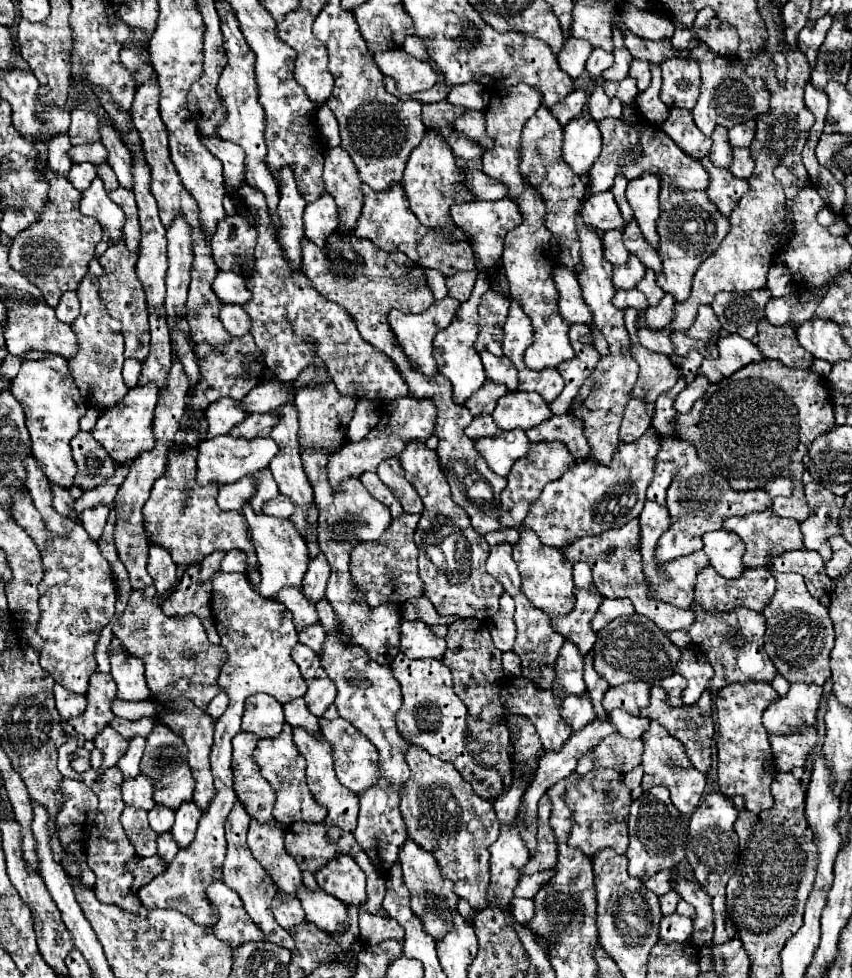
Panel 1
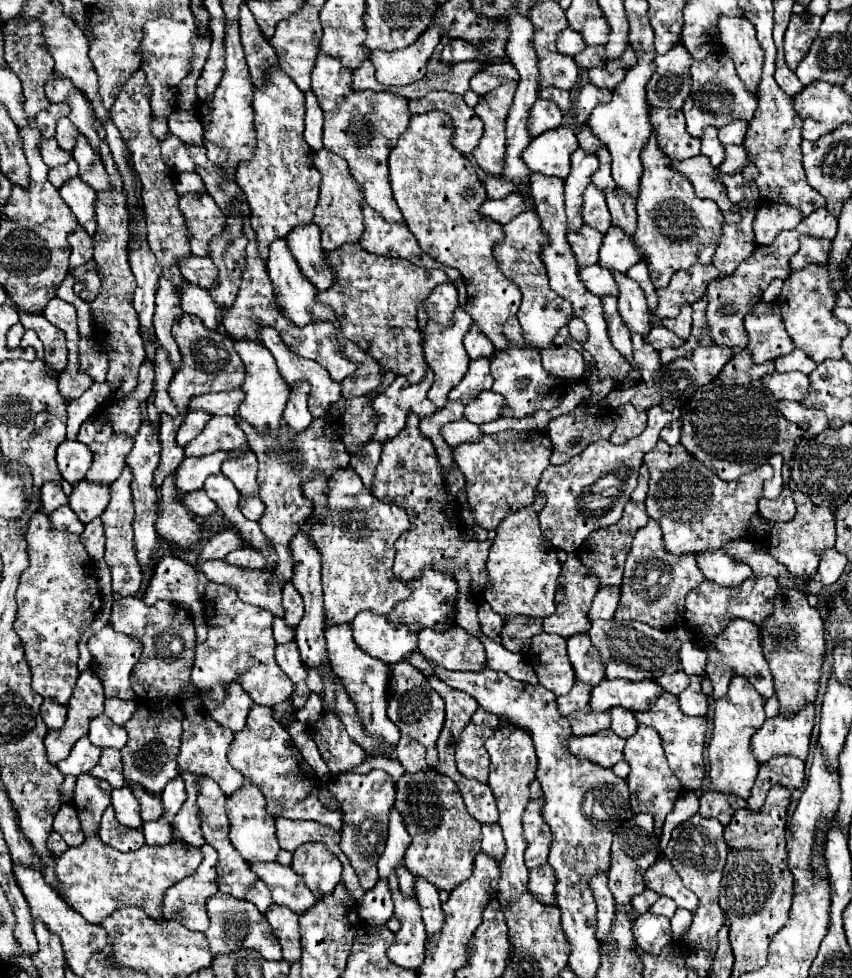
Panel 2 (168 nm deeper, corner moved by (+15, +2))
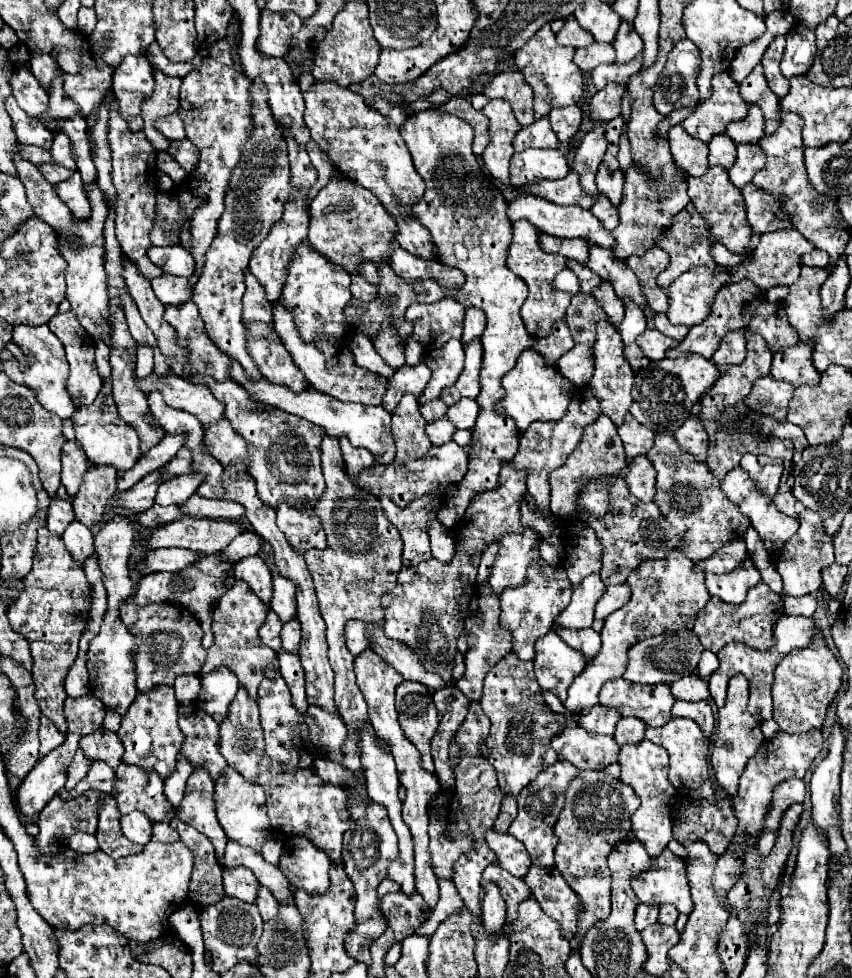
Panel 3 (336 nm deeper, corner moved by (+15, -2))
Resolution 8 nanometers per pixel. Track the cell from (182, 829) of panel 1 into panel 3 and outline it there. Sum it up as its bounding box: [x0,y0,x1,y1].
[164,753,194,807]

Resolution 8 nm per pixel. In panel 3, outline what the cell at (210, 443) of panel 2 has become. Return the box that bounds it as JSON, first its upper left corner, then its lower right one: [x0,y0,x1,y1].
[160,447,192,481]

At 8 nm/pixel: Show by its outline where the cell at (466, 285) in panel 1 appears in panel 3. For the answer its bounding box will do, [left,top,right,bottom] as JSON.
[406,299,464,351]

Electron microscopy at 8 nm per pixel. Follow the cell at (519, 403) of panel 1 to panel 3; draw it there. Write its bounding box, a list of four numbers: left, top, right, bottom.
[446,399,478,429]

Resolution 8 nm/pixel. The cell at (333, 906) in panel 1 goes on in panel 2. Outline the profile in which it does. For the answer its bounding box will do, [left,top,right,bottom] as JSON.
[252,863,316,913]

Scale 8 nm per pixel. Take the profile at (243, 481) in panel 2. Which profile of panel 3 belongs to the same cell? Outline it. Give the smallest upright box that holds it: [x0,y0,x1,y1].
[204,417,248,467]

